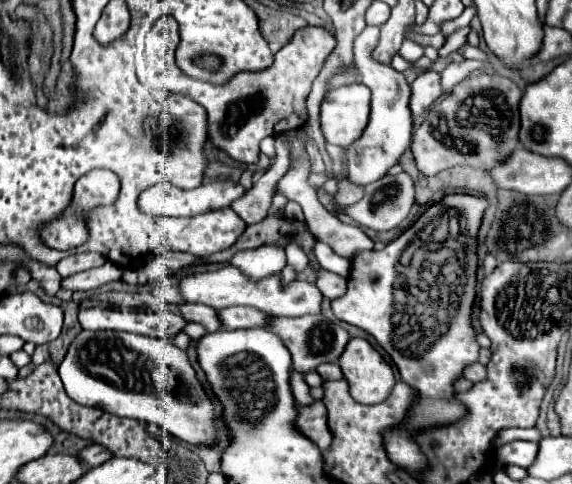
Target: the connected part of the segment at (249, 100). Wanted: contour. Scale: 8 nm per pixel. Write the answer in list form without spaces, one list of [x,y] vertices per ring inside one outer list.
[[[161,17],[159,19],[159,43],[155,43],[155,75],[169,75],[169,81],[181,81],[181,93],[189,95],[193,101],[205,107],[207,111],[207,133],[211,143],[225,151],[233,161],[237,163],[257,163],[260,155],[260,143],[267,135],[279,135],[289,129],[297,129],[303,125],[307,119],[307,109],[305,109],[305,99],[307,93],[311,91],[311,83],[317,77],[327,53],[335,47],[335,37],[321,29],[321,27],[305,27],[299,29],[293,39],[277,53],[275,61],[271,67],[261,69],[261,71],[243,71],[237,73],[227,85],[209,85],[201,81],[193,81],[181,73],[181,69],[175,65],[175,49],[179,43],[179,27],[175,25],[173,17]]]

